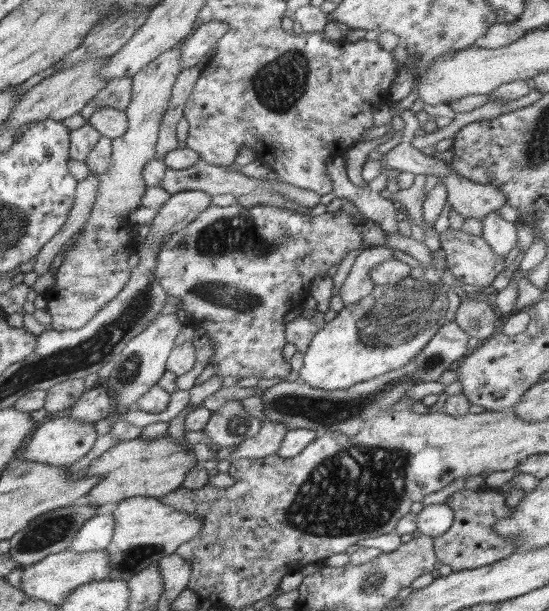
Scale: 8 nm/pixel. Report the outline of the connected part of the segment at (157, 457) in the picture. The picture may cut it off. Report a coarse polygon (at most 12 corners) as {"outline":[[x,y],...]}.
{"outline":[[171,436],[121,441],[93,460],[91,507],[159,500],[199,465]]}

